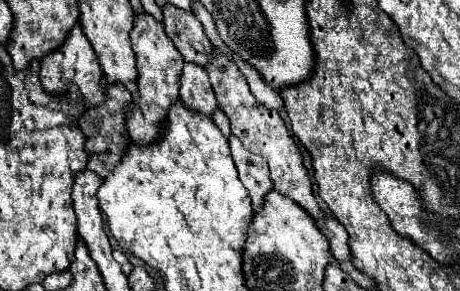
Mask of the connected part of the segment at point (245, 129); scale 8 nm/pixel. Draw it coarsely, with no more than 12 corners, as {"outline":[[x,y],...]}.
{"outline":[[218,48],[208,68],[218,106],[274,190],[320,214],[302,154],[278,110],[252,96]]}

